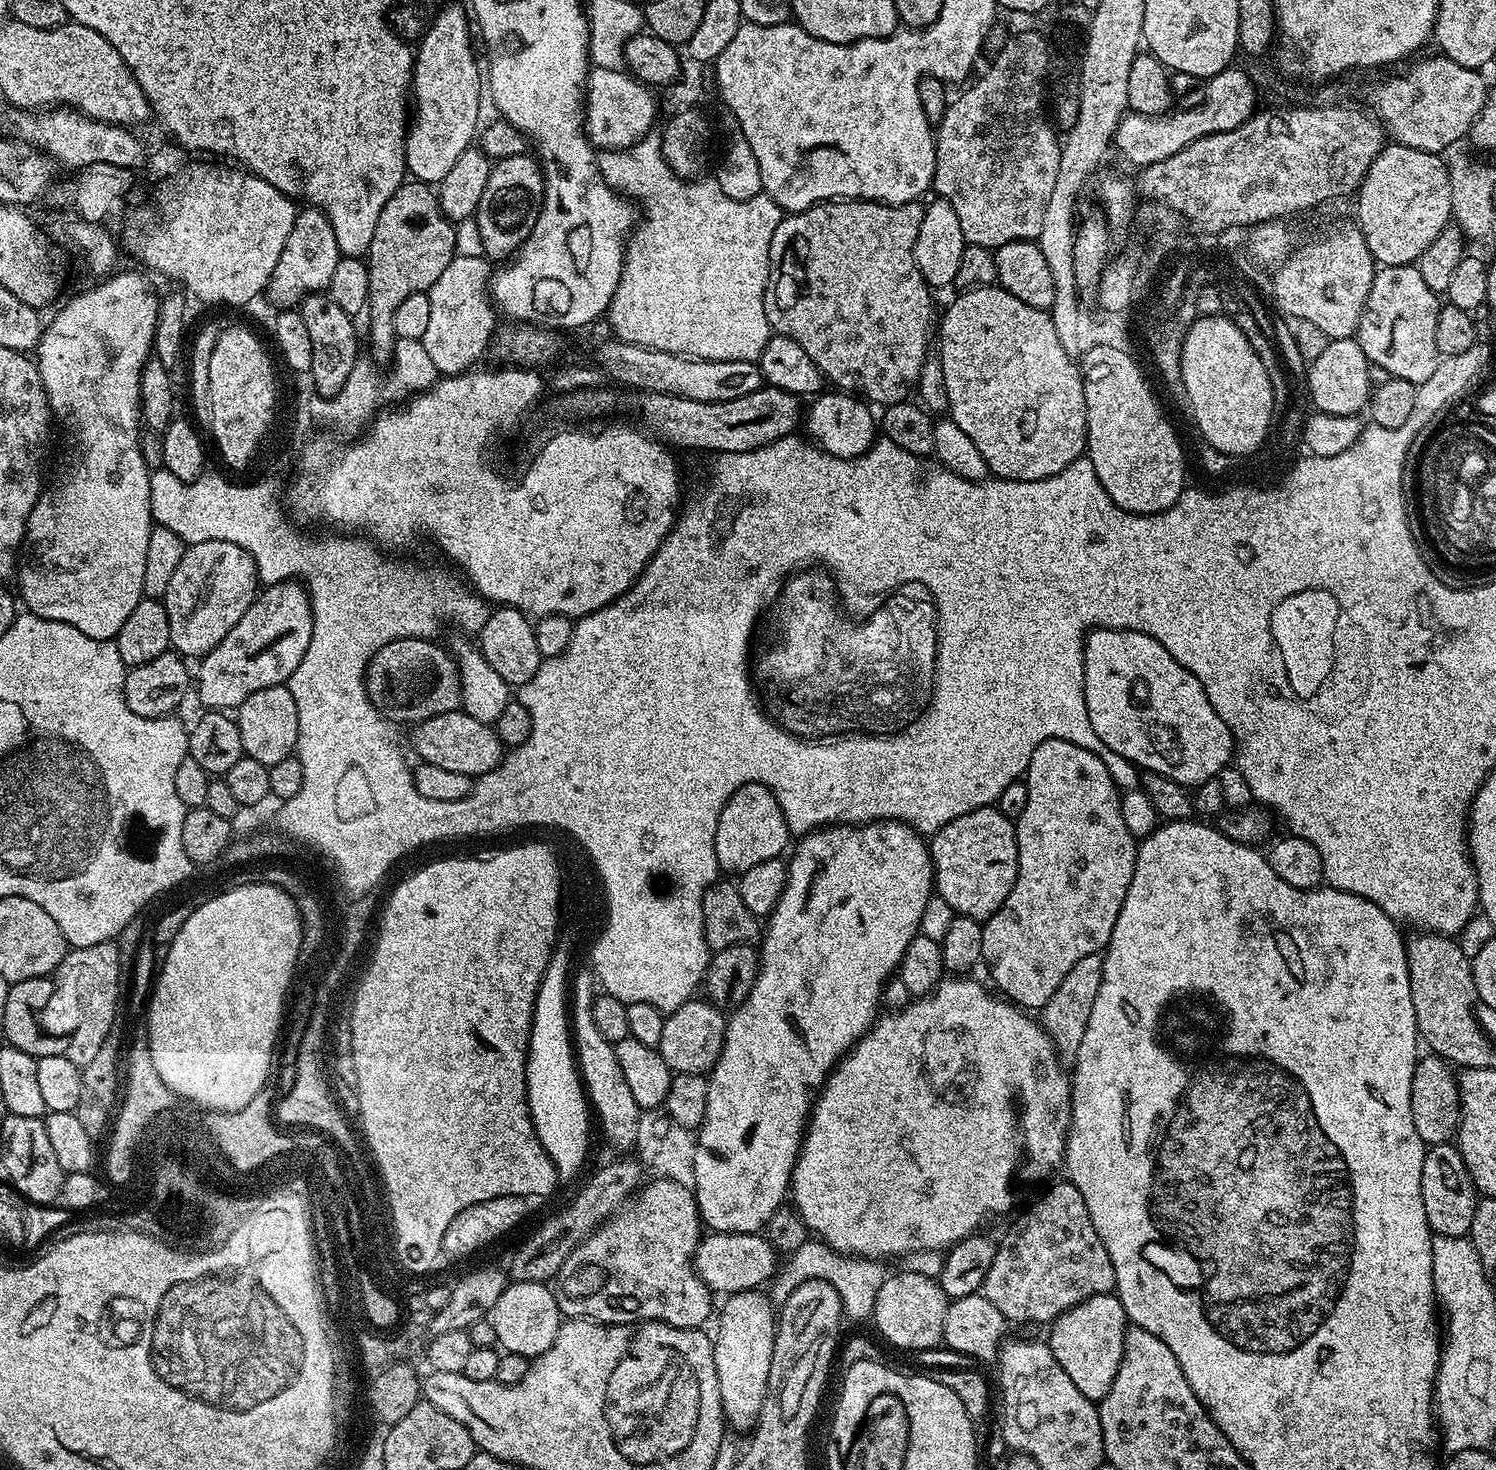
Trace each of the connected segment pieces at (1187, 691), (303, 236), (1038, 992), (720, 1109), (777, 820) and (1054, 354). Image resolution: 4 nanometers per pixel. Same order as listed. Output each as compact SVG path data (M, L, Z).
M1129 628L1091 629L1084 641L1084 686L1082 695L1084 695L1082 696L1082 703L1090 714L1090 726L1094 726L1094 734L1098 734L1101 742L1110 746L1110 750L1114 750L1114 754L1122 754L1122 758L1126 758L1131 764L1135 764L1137 769L1164 775L1183 786L1197 786L1206 783L1208 779L1219 777L1220 771L1227 764L1229 767L1233 763L1234 741L1232 731L1226 726L1226 722L1222 722L1222 718L1218 718L1214 706L1210 706L1210 698L1206 698L1206 690L1202 690L1202 682L1198 682L1198 678L1194 678L1194 674L1190 674L1190 670L1186 670L1186 666L1179 664L1170 654L1170 650L1166 650L1166 646L1162 646L1150 634L1135 632Z
M311 206L301 207L296 214L294 230L282 248L282 258L268 279L266 297L270 303L277 304L277 309L295 309L307 296L323 293L330 286L330 278L334 278L340 257L338 238L334 238L334 226L330 226L326 214Z
M1058 738L1042 742L1030 758L1026 783L1026 810L1014 821L1018 874L1006 902L989 920L983 921L982 954L983 963L988 964L988 972L997 984L995 987L1007 999L1025 1010L1039 1010L1054 998L1054 990L1062 986L1062 978L1082 958L1107 949L1122 902L1126 902L1126 890L1130 890L1134 878L1138 840L1126 830L1126 822L1122 822L1121 793L1110 778L1110 770L1090 750Z
M873 820L871 824L859 826L837 824L817 828L807 836L799 837L797 844L800 845L797 846L792 860L787 861L786 886L771 916L767 917L766 927L758 944L760 970L756 974L756 981L747 998L733 1011L736 1013L727 1017L728 1029L724 1035L722 1054L711 1072L707 1073L706 1114L698 1129L699 1150L694 1154L694 1195L701 1221L714 1232L759 1233L774 1214L774 1210L778 1210L785 1203L790 1192L792 1171L800 1153L800 1143L804 1140L808 1118L812 1114L816 1097L841 1058L848 1055L848 1051L876 1023L882 1008L884 986L893 979L894 973L899 969L902 954L906 954L906 946L910 946L912 939L919 933L922 910L926 910L926 902L934 894L932 854L929 845L921 833L900 820Z
M765 784L742 786L736 789L726 806L722 806L722 814L718 818L718 830L714 838L717 869L724 874L739 874L761 862L770 862L781 855L780 851L787 846L788 840L788 823L782 806L778 806L776 793Z
M999 286L986 288L969 288L959 293L960 297L949 306L940 320L940 352L938 359L946 384L946 398L949 399L947 415L974 442L980 454L985 459L989 473L1001 480L1041 480L1050 478L1070 462L1081 459L1088 447L1088 427L1086 426L1086 398L1084 397L1084 377L1077 361L1067 357L1055 333L1051 315L1043 308L1026 306L1022 298L1014 298L1014 294Z

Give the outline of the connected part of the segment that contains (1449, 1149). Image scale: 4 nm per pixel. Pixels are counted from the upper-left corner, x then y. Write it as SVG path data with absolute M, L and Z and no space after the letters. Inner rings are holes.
M1455 1143L1431 1145L1422 1162L1422 1206L1426 1206L1428 1227L1438 1236L1468 1236L1477 1203L1476 1187Z

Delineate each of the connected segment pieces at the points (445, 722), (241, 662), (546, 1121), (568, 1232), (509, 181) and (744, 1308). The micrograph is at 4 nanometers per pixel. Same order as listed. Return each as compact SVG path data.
M463 710L438 714L411 729L410 748L427 756L434 766L455 770L461 774L479 776L494 770L506 755L506 745L498 738L492 724L483 724Z
M283 580L281 584L267 585L257 595L256 601L238 618L230 634L207 652L199 661L200 664L200 700L208 710L235 710L239 708L250 694L266 690L270 686L287 685L288 679L298 670L306 646L310 646L312 633L312 602L308 599L308 590L303 583L295 580Z
M553 948L544 971L532 1015L532 1033L528 1043L528 1109L534 1130L554 1162L561 1181L572 1180L588 1160L588 1116L590 1105L574 1055L570 1027L570 973L564 964L574 964L574 952Z
M616 1158L610 1164L604 1165L592 1178L581 1188L570 1206L546 1219L515 1252L508 1274L513 1281L538 1281L545 1283L551 1281L560 1272L562 1263L569 1257L593 1230L599 1228L605 1221L611 1219L630 1200L633 1194L641 1187L644 1180L642 1164L634 1158Z
M525 154L495 161L490 182L486 182L486 190L482 190L482 198L474 217L476 232L484 247L483 255L493 261L503 256L511 257L524 245L543 209L544 170L540 167L539 159L535 155Z
M760 1290L736 1292L723 1302L725 1304L718 1308L720 1321L716 1324L712 1342L722 1410L725 1421L731 1427L733 1424L736 1428L752 1430L756 1427L763 1399L766 1398L778 1316L774 1308L772 1312L773 1301Z

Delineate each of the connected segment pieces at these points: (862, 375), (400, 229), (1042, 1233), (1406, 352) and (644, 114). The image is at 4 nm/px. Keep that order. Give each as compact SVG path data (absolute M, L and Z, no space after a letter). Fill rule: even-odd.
M830 200L823 204L815 204L813 208L785 215L780 221L778 230L774 230L770 238L768 283L764 286L764 309L768 325L772 327L775 335L794 338L798 346L802 346L802 350L810 354L810 362L818 366L818 370L824 375L829 385L849 394L855 394L873 405L887 406L909 399L910 393L917 387L920 371L928 354L926 350L928 326L932 320L933 293L928 283L922 278L918 270L918 262L914 258L914 242L918 242L918 226L922 226L923 213L924 204L920 202L879 204L873 200Z
M405 182L393 194L390 202L382 206L382 214L378 214L378 226L374 226L374 238L370 238L366 253L370 274L366 309L368 340L378 359L384 362L392 359L392 349L398 339L394 330L394 310L398 310L402 298L410 298L410 294L419 292L428 293L441 277L442 270L457 255L456 228L457 225L440 208L439 195L426 184Z
M1070 1182L1056 1184L1041 1200L1036 1200L1012 1225L1004 1237L999 1237L994 1254L994 1263L984 1279L982 1294L1004 1316L1005 1320L1020 1324L1051 1325L1066 1310L1078 1306L1086 1298L1112 1292L1116 1286L1114 1278L1114 1262L1110 1262L1110 1254L1098 1238L1098 1230L1094 1230L1094 1222L1090 1222L1090 1212L1086 1210L1086 1202L1082 1202L1082 1194Z
M1411 264L1381 267L1370 286L1355 335L1369 364L1382 366L1390 370L1392 377L1397 376L1414 385L1426 382L1442 359L1435 346L1441 305L1437 292L1426 286L1419 267Z
M593 67L584 90L584 130L592 147L605 152L618 152L622 148L634 146L642 137L649 135L653 131L652 123L656 120L656 96L652 92L655 91L649 85L641 84L627 71Z

